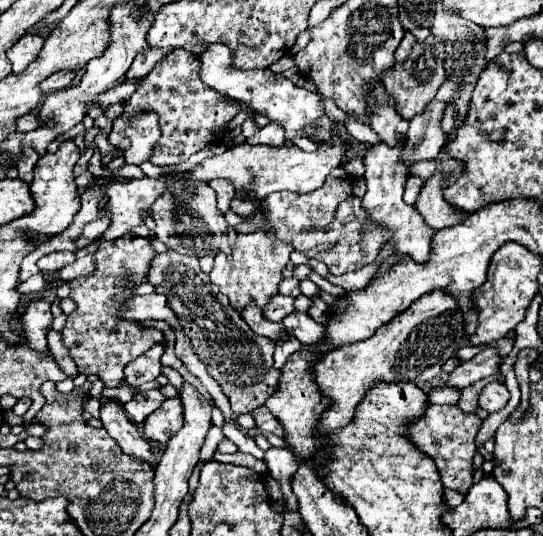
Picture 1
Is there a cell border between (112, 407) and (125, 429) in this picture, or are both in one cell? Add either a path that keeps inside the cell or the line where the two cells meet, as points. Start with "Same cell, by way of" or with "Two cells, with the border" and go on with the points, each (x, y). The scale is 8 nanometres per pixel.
Same cell, by way of (119, 417)

